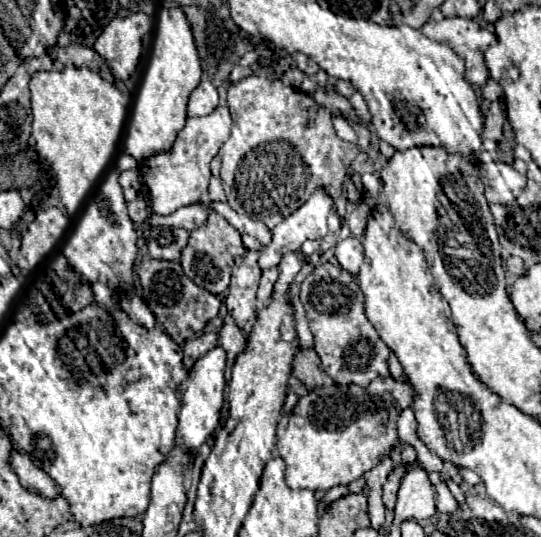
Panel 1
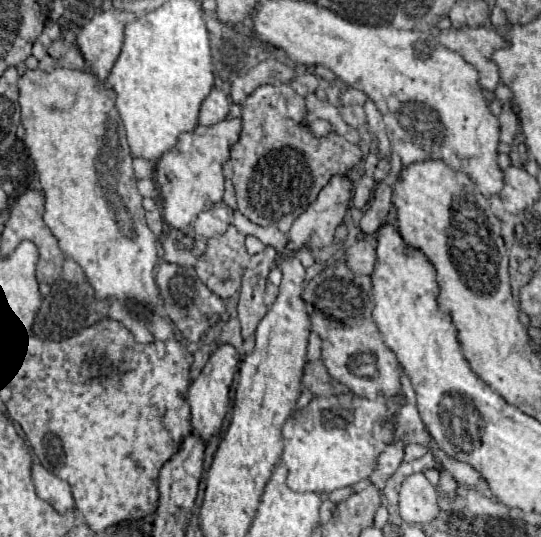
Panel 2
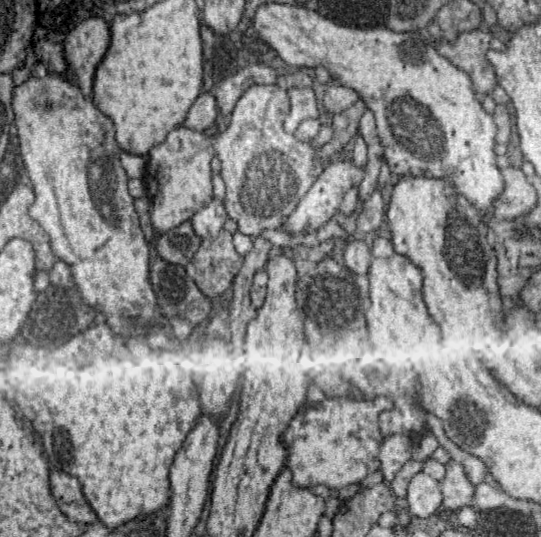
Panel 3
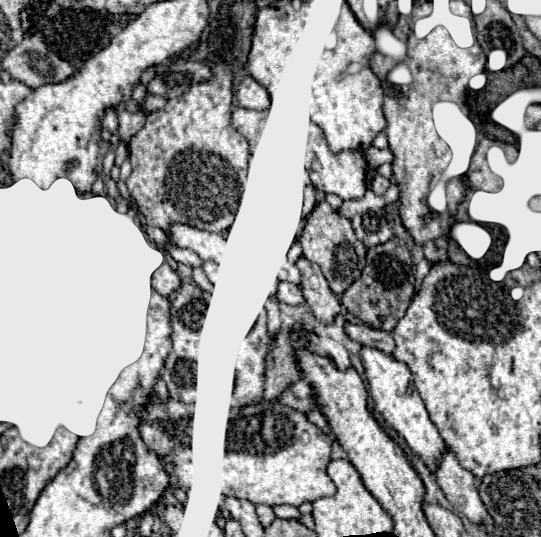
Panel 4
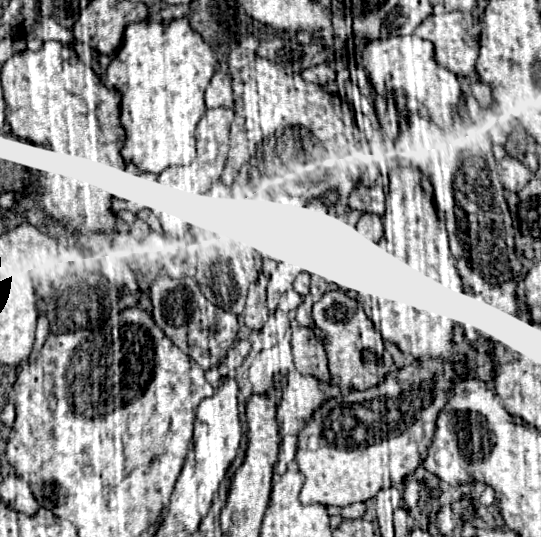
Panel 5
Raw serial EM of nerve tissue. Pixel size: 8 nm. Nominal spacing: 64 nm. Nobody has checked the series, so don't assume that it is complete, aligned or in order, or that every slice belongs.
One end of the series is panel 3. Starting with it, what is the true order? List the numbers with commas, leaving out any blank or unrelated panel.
3, 2, 1, 4, 5

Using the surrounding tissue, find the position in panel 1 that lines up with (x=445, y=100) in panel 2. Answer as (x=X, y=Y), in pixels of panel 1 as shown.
(x=437, y=96)

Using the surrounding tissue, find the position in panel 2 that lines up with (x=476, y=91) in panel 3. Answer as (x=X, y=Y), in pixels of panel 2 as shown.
(x=486, y=90)

